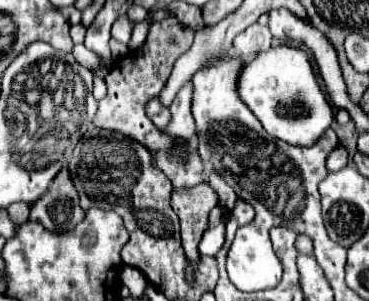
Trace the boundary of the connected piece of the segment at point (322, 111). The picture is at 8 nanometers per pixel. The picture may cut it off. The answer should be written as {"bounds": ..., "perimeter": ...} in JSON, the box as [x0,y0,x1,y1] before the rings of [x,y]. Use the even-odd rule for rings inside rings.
{"bounds":[236,45,334,147],"perimeter":[[[276,45],[268,51],[260,51],[252,59],[246,59],[236,81],[236,91],[240,99],[246,103],[246,107],[260,119],[262,127],[276,139],[282,139],[290,145],[298,147],[310,147],[314,145],[320,135],[332,125],[334,111],[328,103],[326,95],[322,93],[316,73],[312,69],[310,57],[300,47],[290,45]],[[290,103],[304,105],[310,115],[304,115],[302,119],[284,119],[276,113],[278,107],[286,107]]]}

